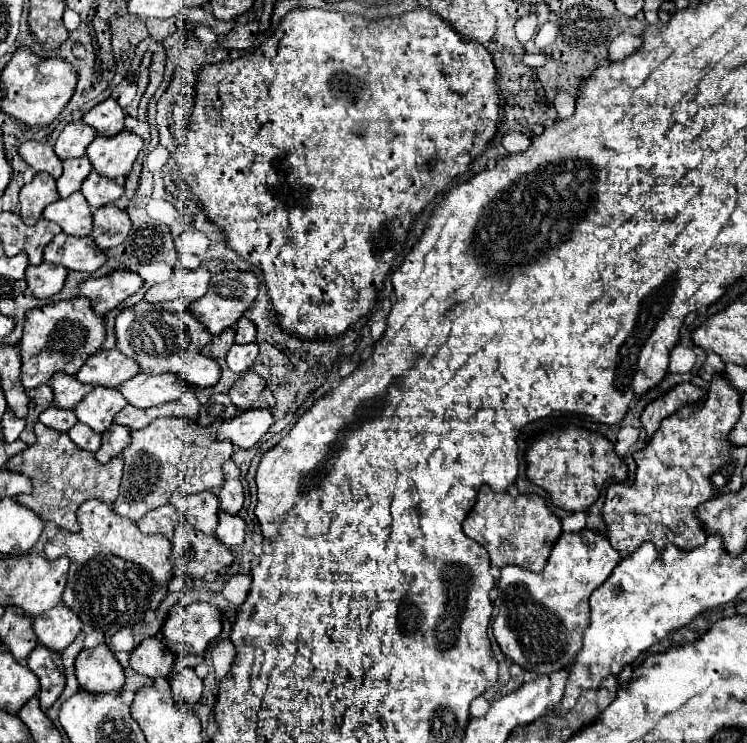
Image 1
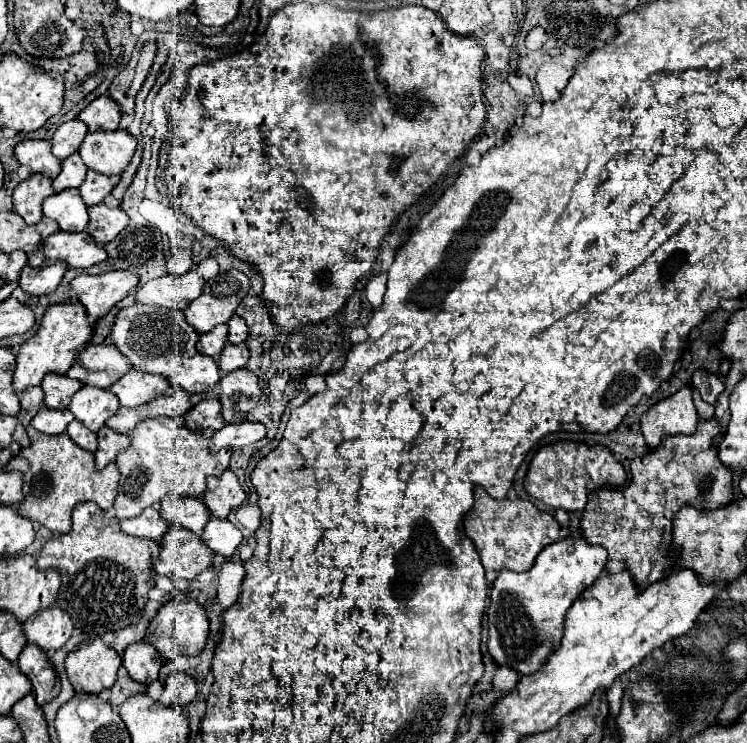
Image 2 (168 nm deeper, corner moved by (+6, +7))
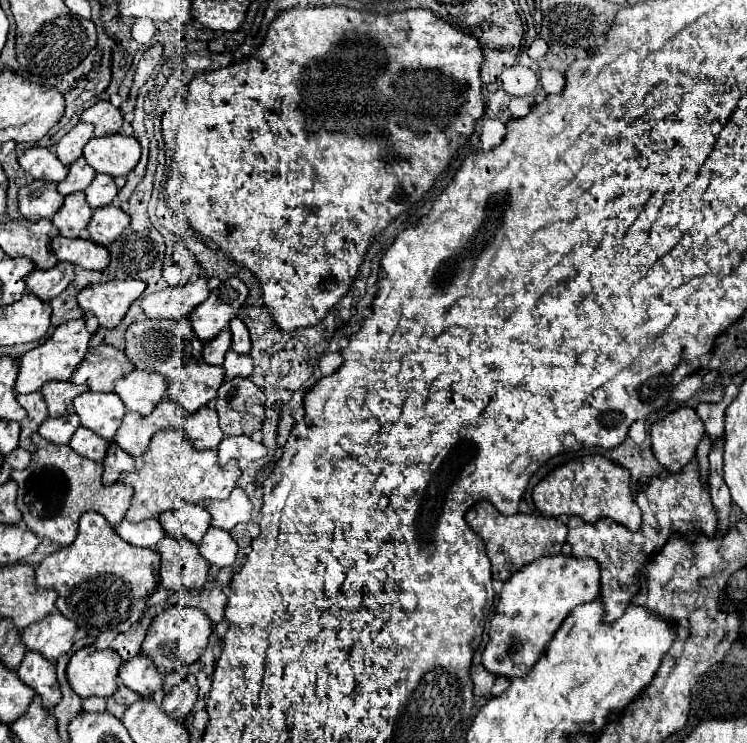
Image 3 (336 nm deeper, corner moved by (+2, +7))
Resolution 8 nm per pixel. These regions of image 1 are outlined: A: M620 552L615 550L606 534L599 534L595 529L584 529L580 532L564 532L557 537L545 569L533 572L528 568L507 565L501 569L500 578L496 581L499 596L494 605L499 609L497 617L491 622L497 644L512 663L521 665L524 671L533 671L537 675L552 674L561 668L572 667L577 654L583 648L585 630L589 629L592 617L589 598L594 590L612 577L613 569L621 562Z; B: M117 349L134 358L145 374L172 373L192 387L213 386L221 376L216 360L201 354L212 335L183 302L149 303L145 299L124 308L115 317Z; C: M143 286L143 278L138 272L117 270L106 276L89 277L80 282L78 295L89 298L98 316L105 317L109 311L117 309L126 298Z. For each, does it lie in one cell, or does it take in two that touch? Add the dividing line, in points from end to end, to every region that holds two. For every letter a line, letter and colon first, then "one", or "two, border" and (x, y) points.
A: one
B: one
C: one

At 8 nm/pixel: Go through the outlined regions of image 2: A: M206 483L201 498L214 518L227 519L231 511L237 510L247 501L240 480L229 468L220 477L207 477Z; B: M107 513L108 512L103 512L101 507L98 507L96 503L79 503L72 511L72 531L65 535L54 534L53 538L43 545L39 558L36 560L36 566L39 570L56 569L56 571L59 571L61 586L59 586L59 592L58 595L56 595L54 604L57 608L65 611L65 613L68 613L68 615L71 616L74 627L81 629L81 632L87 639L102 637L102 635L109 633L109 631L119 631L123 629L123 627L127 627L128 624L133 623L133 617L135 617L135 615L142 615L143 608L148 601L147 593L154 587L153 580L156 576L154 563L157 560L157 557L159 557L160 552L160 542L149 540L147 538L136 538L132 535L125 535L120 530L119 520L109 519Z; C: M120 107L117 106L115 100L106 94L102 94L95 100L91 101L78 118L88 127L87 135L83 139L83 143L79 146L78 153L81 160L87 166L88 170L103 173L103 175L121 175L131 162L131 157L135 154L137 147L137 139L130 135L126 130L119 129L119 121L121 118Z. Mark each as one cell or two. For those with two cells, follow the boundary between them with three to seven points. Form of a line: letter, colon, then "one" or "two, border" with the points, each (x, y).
A: one
B: one
C: two, border (118, 128), (110, 131), (88, 132)

